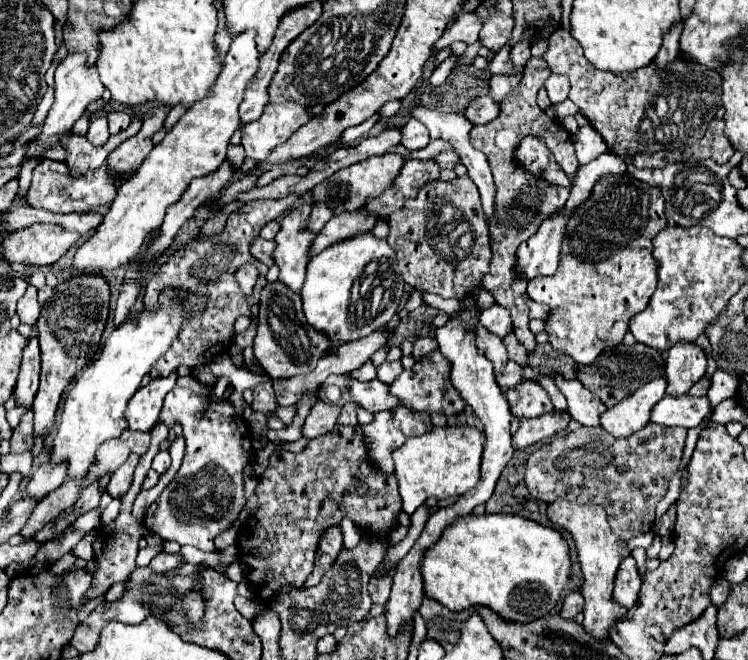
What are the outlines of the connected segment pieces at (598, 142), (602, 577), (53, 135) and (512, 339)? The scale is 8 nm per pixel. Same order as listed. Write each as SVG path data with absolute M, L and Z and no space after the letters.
M580 126L576 134L572 134L572 142L576 146L576 156L580 160L580 164L588 164L590 160L598 158L600 154L604 154L608 148L604 144L604 138L590 126Z
M558 500L558 502L550 502L546 516L550 518L550 522L556 522L558 526L562 526L564 530L568 530L576 542L576 550L578 550L578 560L582 566L582 574L584 574L584 586L582 586L582 596L586 600L584 604L584 622L582 626L586 628L586 632L590 632L594 638L598 640L606 640L608 638L608 630L612 628L612 622L620 616L626 614L626 608L620 608L612 602L612 588L614 588L614 576L616 570L620 566L620 562L630 556L631 552L638 547L647 549L653 542L654 535L647 532L638 535L629 541L616 538L616 534L610 530L608 520L606 520L606 510L598 504L588 504L588 506L580 506L578 502L568 502L568 500Z
M70 54L66 56L60 66L56 68L56 76L54 76L54 90L56 90L56 100L44 120L44 126L42 126L42 132L40 136L36 136L34 140L30 140L26 144L26 152L24 152L24 158L20 162L20 166L26 162L26 160L32 160L32 158L44 158L44 152L48 152L56 142L60 142L60 136L70 130L74 126L74 122L84 114L84 108L98 100L104 92L104 86L100 82L100 76L96 74L96 68L88 68L86 62L84 62L84 54Z
M506 334L502 338L502 342L504 342L506 350L508 350L508 358L514 360L514 362L518 362L522 368L526 368L528 366L528 352L524 350L524 346L520 346L518 338L514 334Z

